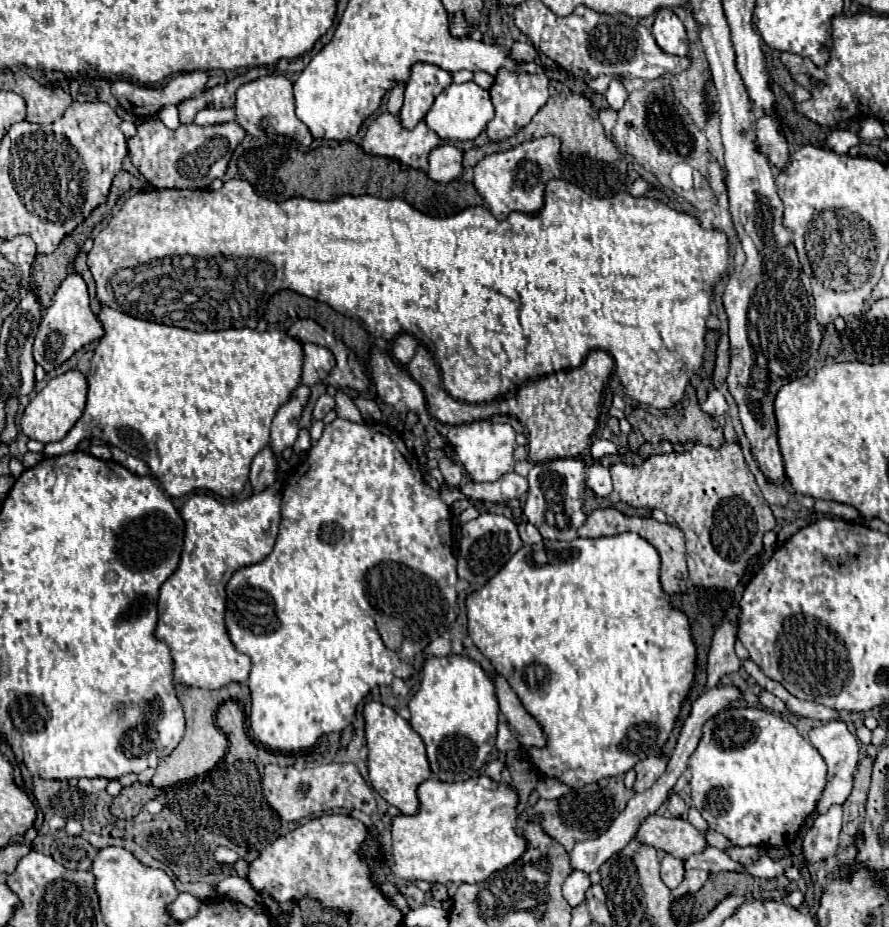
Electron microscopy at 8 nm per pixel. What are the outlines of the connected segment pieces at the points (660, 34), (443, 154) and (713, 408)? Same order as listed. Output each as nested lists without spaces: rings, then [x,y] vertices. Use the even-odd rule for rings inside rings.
[[[664,8],[656,14],[652,34],[654,34],[656,44],[662,48],[662,52],[674,54],[674,56],[688,54],[688,40],[686,40],[684,24],[672,10]]]
[[[442,144],[430,154],[428,176],[436,182],[452,182],[464,174],[462,166],[462,150],[452,144]]]
[[[712,388],[712,390],[708,392],[708,398],[706,398],[700,406],[702,406],[704,412],[708,412],[708,414],[712,414],[712,416],[720,416],[720,414],[724,414],[724,412],[728,410],[726,398],[724,398],[724,394],[722,394],[718,388]]]

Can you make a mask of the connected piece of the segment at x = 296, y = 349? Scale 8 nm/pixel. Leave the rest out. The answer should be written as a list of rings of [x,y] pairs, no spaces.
[[[102,306],[98,320],[104,328],[104,336],[100,338],[94,356],[90,360],[90,374],[88,374],[88,400],[86,400],[86,410],[82,414],[82,418],[74,424],[74,428],[66,434],[64,440],[60,442],[52,442],[46,444],[44,454],[46,456],[60,456],[66,452],[76,450],[78,442],[84,438],[100,438],[106,440],[114,446],[118,446],[120,450],[124,450],[126,454],[138,456],[142,458],[154,476],[158,476],[160,484],[164,486],[164,490],[174,496],[186,496],[192,490],[212,490],[216,494],[220,494],[222,498],[234,498],[238,496],[246,482],[248,482],[248,474],[250,474],[250,464],[252,458],[270,442],[270,422],[276,414],[276,410],[290,398],[292,390],[300,384],[300,358],[302,358],[302,350],[300,350],[300,342],[290,338],[286,332],[258,332],[258,330],[250,330],[250,328],[242,328],[242,330],[220,330],[220,332],[190,332],[190,330],[182,330],[176,326],[166,326],[166,324],[156,324],[156,322],[146,322],[146,320],[138,320],[132,316],[126,316],[118,310],[112,310],[108,306]]]

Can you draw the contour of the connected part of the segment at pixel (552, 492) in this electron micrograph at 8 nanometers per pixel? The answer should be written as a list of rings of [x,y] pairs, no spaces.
[[[574,458],[534,464],[534,468],[528,474],[528,482],[530,482],[530,490],[528,490],[528,498],[524,504],[524,514],[526,514],[528,522],[532,526],[536,526],[538,532],[542,534],[542,538],[546,538],[546,540],[574,540],[574,538],[578,538],[576,530],[586,518],[586,514],[582,512],[584,486],[596,486],[596,490],[604,490],[608,486],[608,492],[612,486],[612,478],[610,478],[608,468],[604,468],[598,462],[594,462],[592,466],[586,466],[582,460],[574,460]]]

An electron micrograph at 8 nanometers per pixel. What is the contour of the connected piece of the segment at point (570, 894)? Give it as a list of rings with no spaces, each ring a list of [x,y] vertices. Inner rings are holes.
[[[574,870],[574,874],[570,874],[564,882],[564,888],[562,888],[562,894],[566,898],[566,902],[576,908],[578,904],[584,902],[584,896],[586,896],[586,890],[590,888],[590,880],[588,880],[588,874],[584,872],[578,872]]]

